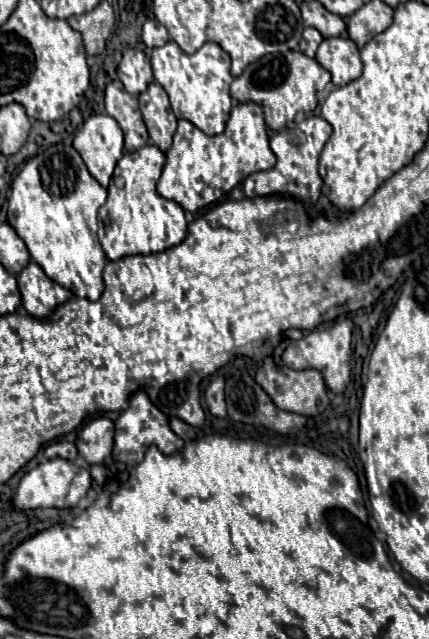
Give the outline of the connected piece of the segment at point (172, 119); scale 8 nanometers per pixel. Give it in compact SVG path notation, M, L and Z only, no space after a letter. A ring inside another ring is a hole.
M158 82L148 84L146 92L138 96L138 106L148 128L150 140L166 152L172 144L172 136L176 132L176 116L172 114L168 94Z

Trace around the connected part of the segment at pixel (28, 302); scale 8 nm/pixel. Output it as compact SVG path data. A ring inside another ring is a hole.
M30 262L18 274L18 288L26 314L40 320L48 318L56 306L64 304L72 296L70 290L52 282L36 262Z

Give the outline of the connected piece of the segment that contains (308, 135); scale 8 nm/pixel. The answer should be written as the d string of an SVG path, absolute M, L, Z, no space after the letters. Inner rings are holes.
M308 116L302 122L296 122L296 126L286 126L284 130L278 130L270 138L270 150L276 156L276 166L272 170L256 172L246 178L246 196L270 196L270 194L284 194L292 196L296 200L302 200L308 208L312 208L323 187L323 180L318 174L318 156L332 134L332 126L320 118L320 116Z

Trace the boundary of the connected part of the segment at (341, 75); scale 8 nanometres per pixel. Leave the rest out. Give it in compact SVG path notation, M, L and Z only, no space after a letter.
M346 36L324 38L316 52L316 62L332 74L334 86L344 86L362 74L360 48Z

